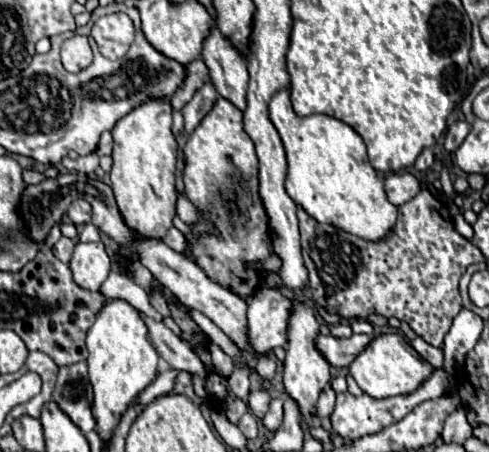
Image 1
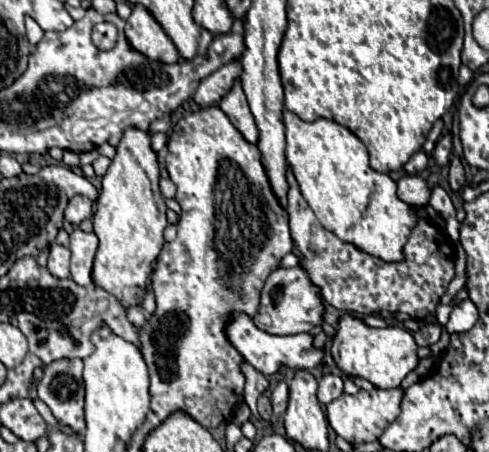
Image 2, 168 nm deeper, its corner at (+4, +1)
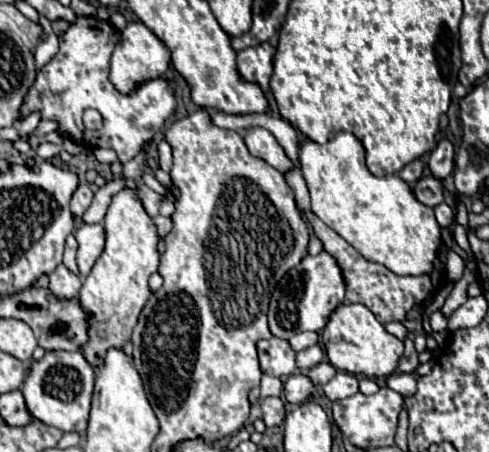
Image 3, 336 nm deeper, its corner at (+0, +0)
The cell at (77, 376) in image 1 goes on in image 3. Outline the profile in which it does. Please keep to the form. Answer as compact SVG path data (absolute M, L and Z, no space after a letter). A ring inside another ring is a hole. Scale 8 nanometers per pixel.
M48 351L42 361L30 363L32 373L26 377L22 385L22 393L30 413L64 433L78 431L80 435L86 433L88 427L88 411L90 411L90 397L94 389L94 371L84 359L80 351Z

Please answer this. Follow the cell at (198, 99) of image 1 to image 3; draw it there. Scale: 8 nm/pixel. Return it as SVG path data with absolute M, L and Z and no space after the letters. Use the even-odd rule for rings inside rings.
M262 43L258 47L242 49L236 55L236 67L238 67L238 73L240 73L240 77L244 81L258 83L260 89L264 91L269 102L266 113L281 117L277 103L270 90L270 75L272 75L272 57L274 57L274 51L276 49L270 43Z

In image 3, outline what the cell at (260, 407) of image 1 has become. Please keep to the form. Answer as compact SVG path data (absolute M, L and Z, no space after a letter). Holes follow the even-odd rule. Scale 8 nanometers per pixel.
M266 397L260 401L262 405L262 419L266 423L266 427L276 427L284 421L286 417L286 409L280 397Z

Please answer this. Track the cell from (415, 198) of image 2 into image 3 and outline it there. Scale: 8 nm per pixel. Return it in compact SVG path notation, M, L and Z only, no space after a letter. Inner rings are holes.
M422 177L416 185L414 185L414 195L420 203L428 205L428 207L436 207L438 203L444 201L442 195L442 183L434 177Z

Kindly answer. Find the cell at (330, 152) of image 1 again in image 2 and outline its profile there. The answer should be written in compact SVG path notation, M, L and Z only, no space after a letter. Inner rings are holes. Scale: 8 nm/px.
M284 110L284 124L286 124L286 158L294 170L300 192L306 198L312 212L316 214L318 222L326 230L334 232L340 240L354 244L358 250L370 256L382 258L384 262L402 262L404 244L412 228L418 224L418 218L432 222L436 218L434 208L430 204L414 208L402 202L396 194L396 182L388 174L382 174L370 168L366 146L360 142L358 136L354 136L348 128L340 126L338 122L318 118L314 124L308 124L300 120L296 114L290 114L288 110Z

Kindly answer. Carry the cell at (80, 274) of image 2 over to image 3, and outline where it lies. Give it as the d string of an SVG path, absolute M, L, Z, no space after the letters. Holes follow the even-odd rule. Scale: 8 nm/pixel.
M100 223L98 225L82 225L76 229L74 235L78 241L76 263L78 263L80 277L84 279L104 249L104 227Z

